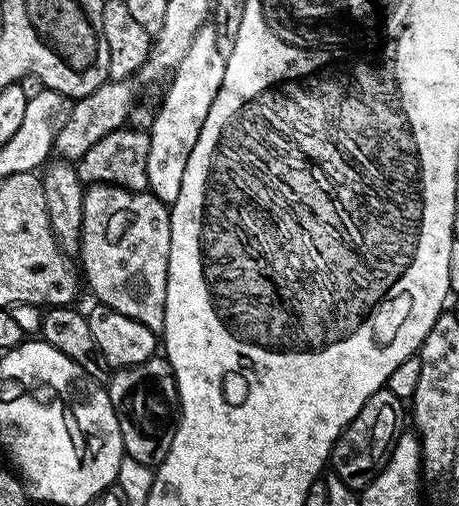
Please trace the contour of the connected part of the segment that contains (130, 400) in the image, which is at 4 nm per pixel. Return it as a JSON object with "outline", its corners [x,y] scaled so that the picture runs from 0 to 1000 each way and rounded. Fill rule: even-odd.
{"outline":[[[336,704],[294,725],[261,727],[244,741],[231,771],[246,794],[255,834],[264,842],[270,895],[298,905],[298,913],[309,913],[333,929],[344,925],[351,913],[359,913],[359,897],[368,897],[368,881],[381,864],[381,844],[390,840],[390,767],[383,763],[373,719],[357,706]]]}

